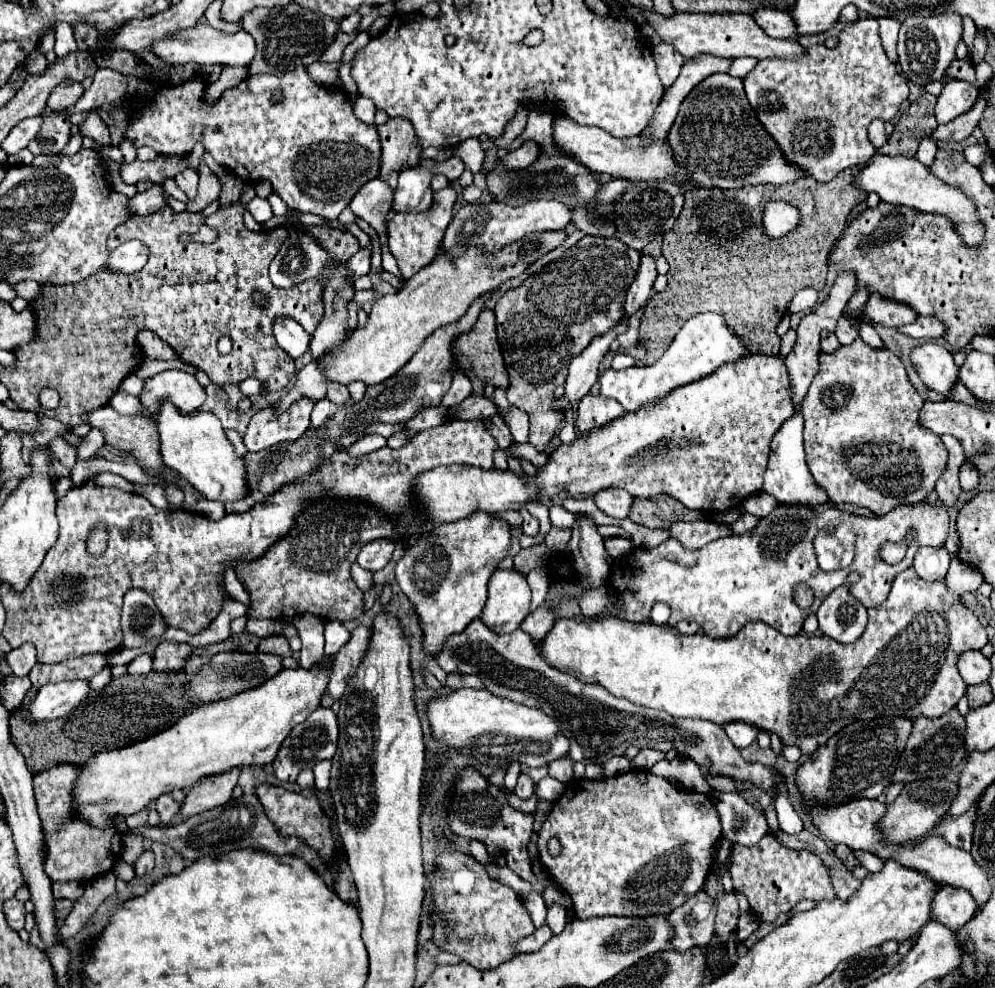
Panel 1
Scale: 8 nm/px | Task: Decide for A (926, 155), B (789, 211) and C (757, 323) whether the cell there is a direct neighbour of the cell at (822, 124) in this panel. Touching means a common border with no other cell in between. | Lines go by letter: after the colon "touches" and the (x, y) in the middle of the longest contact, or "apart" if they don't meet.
A: apart
B: apart
C: touches (833, 177)

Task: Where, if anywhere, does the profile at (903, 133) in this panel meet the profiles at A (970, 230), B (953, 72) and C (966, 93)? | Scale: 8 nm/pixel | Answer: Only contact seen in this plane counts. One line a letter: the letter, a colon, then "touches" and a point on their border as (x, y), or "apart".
A: touches (895, 156)
B: apart
C: touches (933, 111)

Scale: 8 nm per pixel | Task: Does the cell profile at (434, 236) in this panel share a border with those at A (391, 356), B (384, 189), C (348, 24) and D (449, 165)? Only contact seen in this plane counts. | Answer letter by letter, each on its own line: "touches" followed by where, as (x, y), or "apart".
A: touches (423, 267)
B: touches (393, 255)
C: apart
D: touches (419, 211)

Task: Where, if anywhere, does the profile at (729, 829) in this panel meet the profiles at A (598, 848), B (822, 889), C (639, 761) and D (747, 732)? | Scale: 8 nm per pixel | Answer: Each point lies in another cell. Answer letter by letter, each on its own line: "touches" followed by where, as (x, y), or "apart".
A: touches (719, 818)
B: touches (753, 843)
C: apart
D: apart

